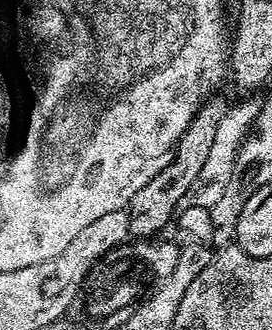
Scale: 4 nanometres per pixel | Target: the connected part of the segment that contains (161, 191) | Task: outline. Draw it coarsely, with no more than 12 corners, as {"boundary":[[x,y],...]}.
{"boundary":[[224,107],[191,115],[175,162],[126,203],[127,233],[147,240],[196,185]]}

